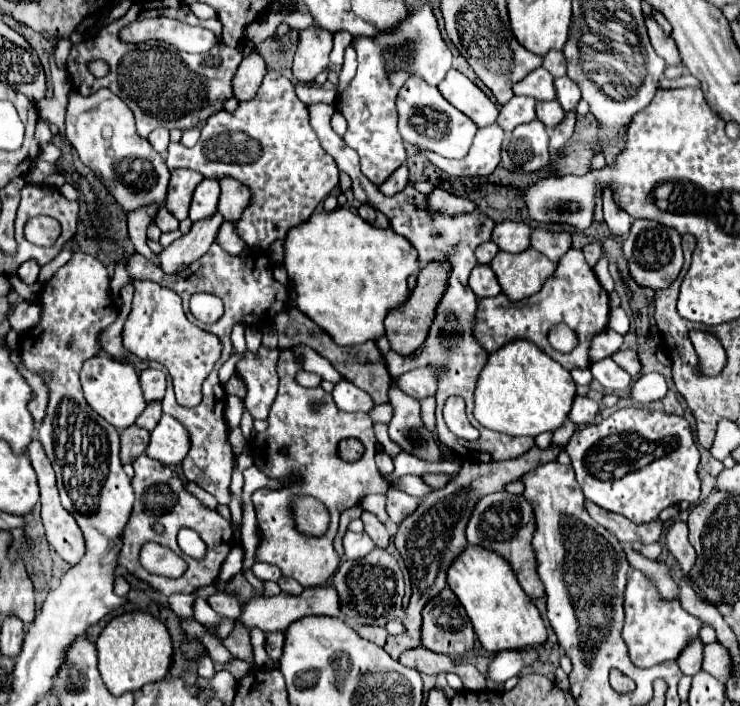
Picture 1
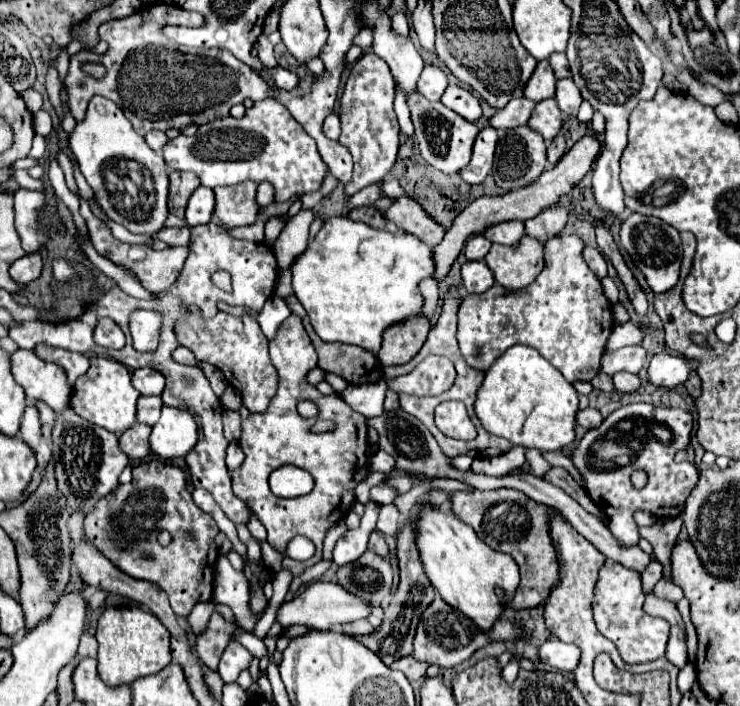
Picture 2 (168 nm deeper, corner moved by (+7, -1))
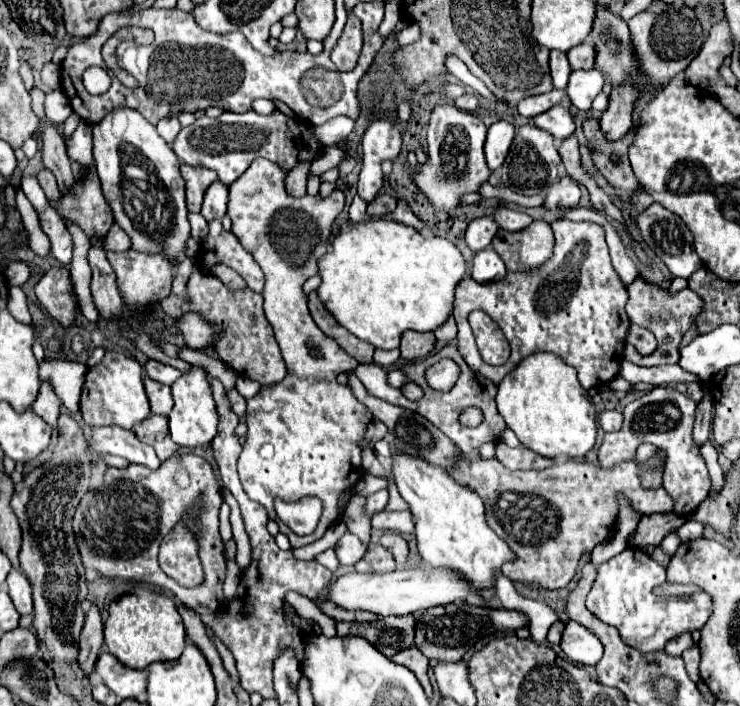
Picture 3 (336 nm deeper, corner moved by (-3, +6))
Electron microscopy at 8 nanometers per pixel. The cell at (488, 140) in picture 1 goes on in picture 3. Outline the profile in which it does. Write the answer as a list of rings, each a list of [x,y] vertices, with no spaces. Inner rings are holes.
[[[494,122],[490,128],[488,128],[488,134],[486,134],[486,144],[484,144],[484,150],[486,150],[486,162],[492,170],[500,168],[508,150],[510,150],[510,144],[516,136],[516,128],[510,124],[510,122]]]

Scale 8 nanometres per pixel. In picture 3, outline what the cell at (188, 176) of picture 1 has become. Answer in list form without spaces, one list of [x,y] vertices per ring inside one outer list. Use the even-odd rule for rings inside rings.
[[[182,164],[180,172],[182,172],[184,180],[186,180],[186,202],[188,202],[188,210],[190,212],[200,212],[204,192],[216,180],[216,172],[208,170],[208,168],[188,166],[188,164]]]

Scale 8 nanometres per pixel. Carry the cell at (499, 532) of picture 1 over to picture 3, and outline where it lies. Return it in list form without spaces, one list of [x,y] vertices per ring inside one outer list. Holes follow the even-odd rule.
[[[658,448],[648,462],[638,464],[636,460],[626,460],[614,470],[604,470],[588,462],[560,460],[540,472],[512,472],[498,458],[466,456],[460,452],[452,476],[462,484],[470,484],[482,496],[490,528],[516,554],[516,560],[506,562],[502,572],[512,582],[534,582],[552,590],[568,586],[576,574],[578,560],[590,554],[596,544],[612,538],[620,518],[618,496],[624,496],[640,514],[674,512],[674,500],[662,486],[644,488],[640,482],[642,472],[662,470],[664,464],[666,452]]]

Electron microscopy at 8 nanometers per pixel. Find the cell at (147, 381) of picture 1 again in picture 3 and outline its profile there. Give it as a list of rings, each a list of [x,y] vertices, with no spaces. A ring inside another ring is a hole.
[[[148,360],[146,366],[144,366],[144,370],[146,370],[146,376],[148,376],[148,378],[152,378],[152,380],[156,380],[156,382],[162,382],[162,384],[168,384],[168,386],[170,386],[174,380],[178,380],[178,376],[182,376],[180,370],[176,370],[176,368],[170,366],[170,364],[158,362],[158,360]]]

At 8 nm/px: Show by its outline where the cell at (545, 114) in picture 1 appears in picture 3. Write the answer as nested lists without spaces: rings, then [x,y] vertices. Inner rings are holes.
[[[562,104],[538,114],[534,118],[534,124],[540,130],[546,130],[548,134],[552,134],[556,142],[562,142],[562,140],[566,140],[568,136],[574,134],[574,120],[572,120],[568,108],[562,106]]]

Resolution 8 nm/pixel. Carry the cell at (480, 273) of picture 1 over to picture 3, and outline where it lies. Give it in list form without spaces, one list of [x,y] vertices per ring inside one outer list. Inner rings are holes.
[[[486,248],[474,256],[474,264],[472,264],[474,280],[492,282],[492,280],[502,280],[504,276],[506,276],[506,266],[492,248]]]

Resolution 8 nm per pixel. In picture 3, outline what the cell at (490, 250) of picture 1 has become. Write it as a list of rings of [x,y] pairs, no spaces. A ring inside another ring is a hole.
[[[488,216],[474,218],[466,228],[466,244],[472,252],[480,252],[490,246],[496,232],[498,232],[498,224],[492,218]]]

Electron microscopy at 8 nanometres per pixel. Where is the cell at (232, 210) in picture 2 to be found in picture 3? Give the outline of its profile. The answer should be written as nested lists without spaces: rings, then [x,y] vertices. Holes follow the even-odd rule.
[[[256,158],[254,164],[234,182],[230,184],[230,202],[228,202],[228,216],[232,220],[232,234],[240,240],[240,244],[254,256],[254,260],[260,264],[266,284],[264,284],[264,312],[268,322],[274,328],[276,340],[282,350],[282,358],[286,362],[288,374],[282,382],[264,386],[260,392],[248,400],[248,410],[246,410],[246,444],[238,460],[238,474],[244,486],[244,492],[260,502],[266,510],[270,520],[274,520],[280,526],[280,532],[290,538],[292,548],[306,546],[310,542],[316,542],[324,536],[328,526],[336,522],[340,516],[338,508],[338,498],[340,494],[350,486],[354,486],[362,478],[362,470],[352,464],[354,450],[358,448],[356,442],[364,438],[364,430],[368,422],[372,420],[372,412],[350,392],[350,386],[338,384],[338,374],[348,370],[354,370],[358,362],[348,356],[336,340],[326,336],[316,322],[310,316],[308,310],[308,298],[304,294],[304,282],[318,274],[318,260],[328,252],[328,238],[332,234],[332,222],[336,216],[342,212],[346,204],[346,194],[342,190],[334,190],[328,198],[322,198],[320,194],[316,196],[302,196],[302,198],[292,198],[286,192],[284,178],[288,170],[280,168],[276,162],[270,162],[266,158]],[[280,496],[286,502],[296,502],[304,496],[318,496],[324,502],[324,512],[318,522],[318,528],[308,534],[308,536],[298,536],[294,534],[274,512],[274,498]]]

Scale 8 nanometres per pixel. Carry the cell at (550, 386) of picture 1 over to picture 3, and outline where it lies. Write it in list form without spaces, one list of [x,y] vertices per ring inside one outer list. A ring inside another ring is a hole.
[[[538,352],[522,360],[498,384],[498,412],[520,444],[546,458],[582,458],[596,444],[596,410],[588,392],[578,384],[574,368],[554,354]]]

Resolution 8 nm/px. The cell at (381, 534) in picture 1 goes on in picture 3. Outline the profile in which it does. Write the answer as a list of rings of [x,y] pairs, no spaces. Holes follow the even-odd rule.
[[[384,532],[382,538],[380,538],[380,544],[394,554],[394,560],[396,560],[398,566],[404,566],[406,556],[408,556],[408,544],[406,544],[406,540],[400,534]]]

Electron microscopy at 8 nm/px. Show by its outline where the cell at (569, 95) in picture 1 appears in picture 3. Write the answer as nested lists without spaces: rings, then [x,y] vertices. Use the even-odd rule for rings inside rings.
[[[578,70],[570,74],[568,82],[568,98],[578,110],[590,110],[592,100],[602,92],[604,76],[600,70]]]

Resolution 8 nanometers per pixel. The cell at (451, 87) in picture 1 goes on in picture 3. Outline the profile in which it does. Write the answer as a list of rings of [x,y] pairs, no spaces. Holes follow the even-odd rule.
[[[464,94],[464,96],[456,98],[454,104],[456,104],[460,110],[466,110],[466,112],[472,112],[472,110],[478,108],[478,100],[476,100],[474,94]]]

